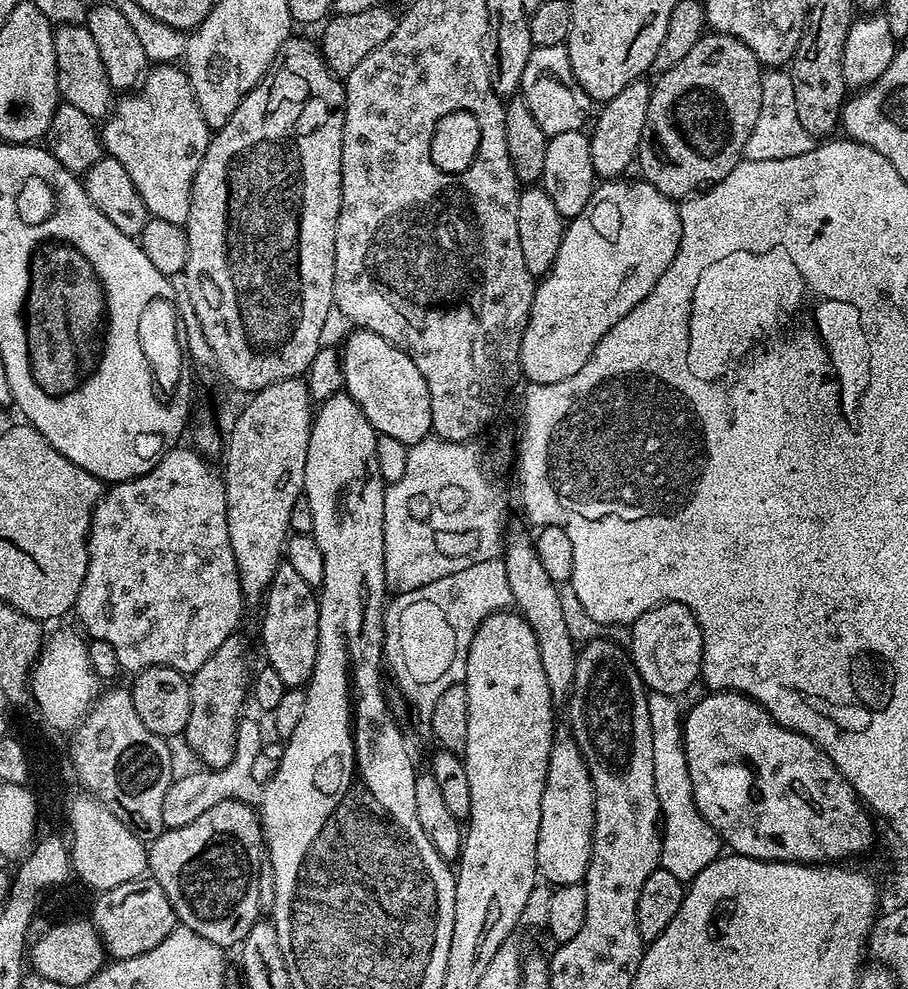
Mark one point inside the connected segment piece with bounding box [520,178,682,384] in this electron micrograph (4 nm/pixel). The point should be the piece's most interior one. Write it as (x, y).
(612, 255)

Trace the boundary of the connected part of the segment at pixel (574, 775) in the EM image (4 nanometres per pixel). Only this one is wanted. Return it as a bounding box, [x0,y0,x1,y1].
[536,730,594,885]

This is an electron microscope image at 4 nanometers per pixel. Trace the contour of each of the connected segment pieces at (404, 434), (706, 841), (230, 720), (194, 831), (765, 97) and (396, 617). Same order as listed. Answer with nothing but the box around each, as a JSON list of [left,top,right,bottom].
[[342,330,432,446],[648,692,722,882],[182,634,250,769],[147,801,266,950],[743,68,816,161],[383,559,512,718]]

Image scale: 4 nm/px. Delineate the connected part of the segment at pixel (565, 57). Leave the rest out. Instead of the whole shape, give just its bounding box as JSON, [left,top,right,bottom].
[518,44,594,137]

